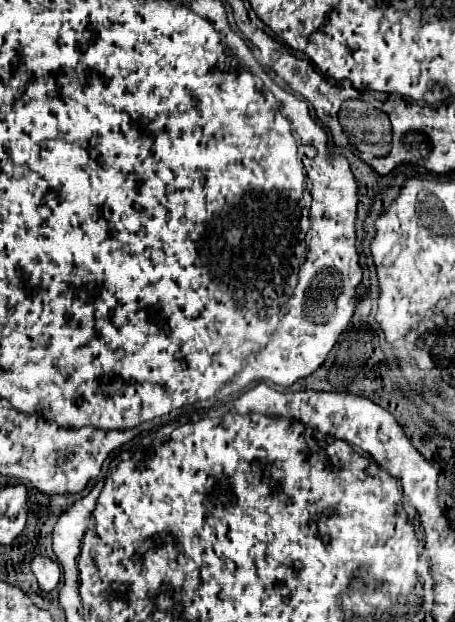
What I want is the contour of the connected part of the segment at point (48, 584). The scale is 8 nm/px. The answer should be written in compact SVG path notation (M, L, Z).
M42 555L34 557L32 559L32 571L34 571L42 591L50 593L50 591L54 591L58 587L58 583L60 583L60 567L52 559L42 557Z

